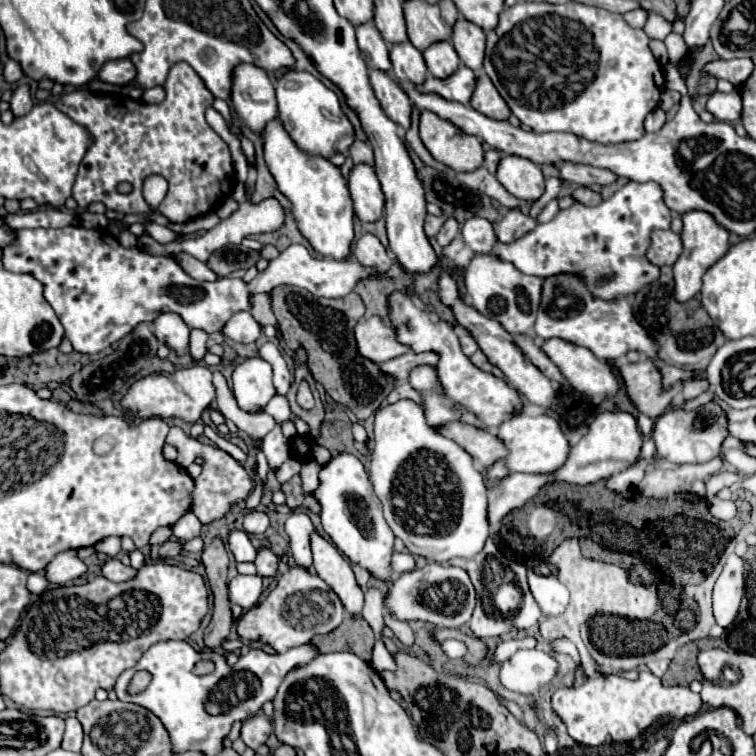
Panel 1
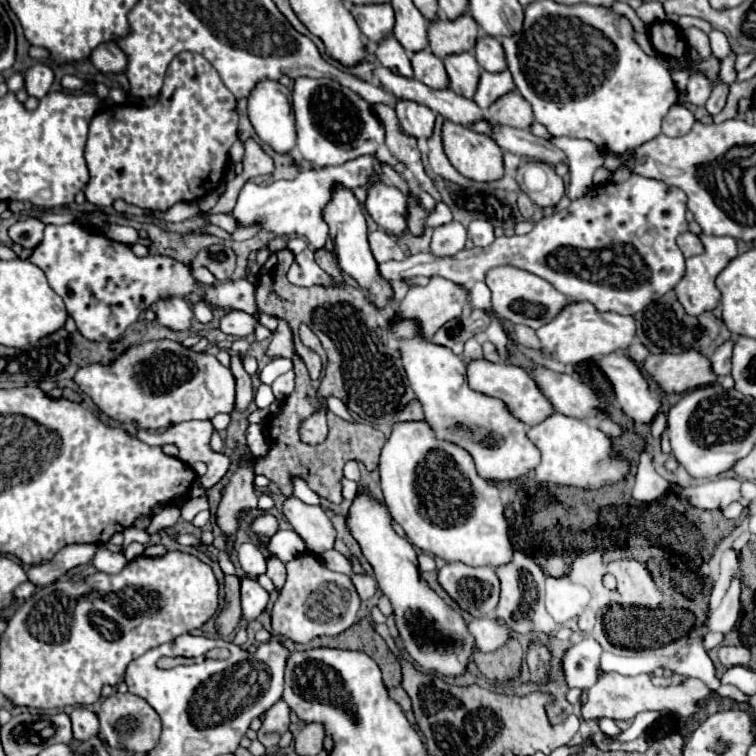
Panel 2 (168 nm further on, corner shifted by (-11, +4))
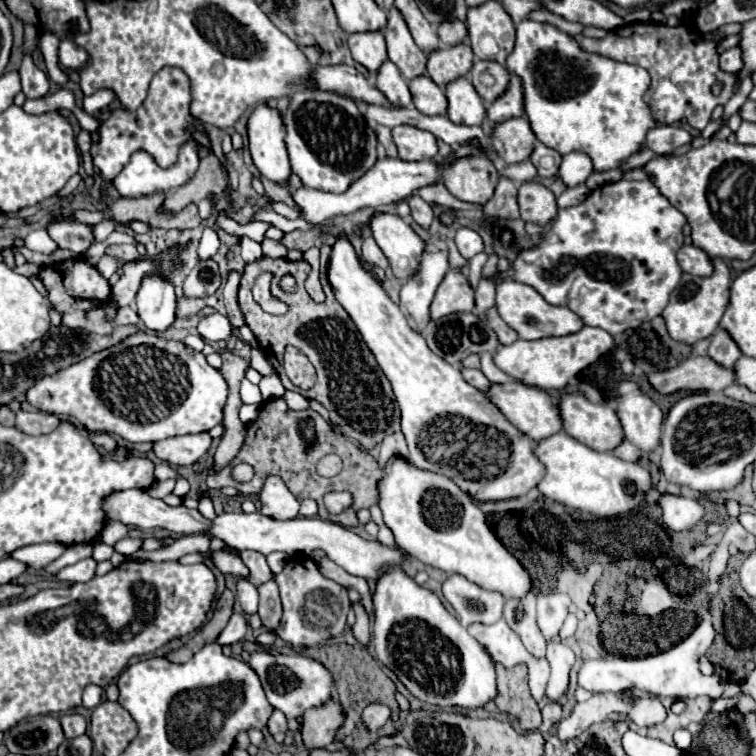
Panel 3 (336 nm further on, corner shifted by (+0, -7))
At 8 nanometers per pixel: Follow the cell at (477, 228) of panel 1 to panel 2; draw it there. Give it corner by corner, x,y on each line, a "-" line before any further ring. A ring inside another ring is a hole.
473,220
467,226
467,232
469,232
469,238
473,240
475,246
487,246
487,244
491,244
495,240
493,226
487,224
487,220

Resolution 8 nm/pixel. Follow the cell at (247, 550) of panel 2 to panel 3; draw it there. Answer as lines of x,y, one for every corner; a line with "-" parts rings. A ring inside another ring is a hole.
244,577
238,579
238,593
236,595
238,595
238,601
240,601
244,613
252,615
258,611
258,591
248,579
244,579

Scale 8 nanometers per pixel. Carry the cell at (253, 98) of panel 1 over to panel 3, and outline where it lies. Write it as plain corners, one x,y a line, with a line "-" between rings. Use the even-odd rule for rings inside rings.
268,103
256,105
248,117
248,141
254,165
258,171
276,183
288,183
290,163
284,145
286,129
280,117
280,111

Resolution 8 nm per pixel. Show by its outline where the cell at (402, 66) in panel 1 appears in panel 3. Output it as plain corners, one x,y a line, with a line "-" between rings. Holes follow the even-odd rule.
428,75
410,79
408,85
410,85
412,101
418,111
422,111
424,115
444,115
446,113
446,107
448,107
446,95

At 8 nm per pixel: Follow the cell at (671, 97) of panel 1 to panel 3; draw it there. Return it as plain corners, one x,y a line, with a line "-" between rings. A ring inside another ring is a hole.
732,47
720,55
720,69
728,73
738,73
742,69
742,55
740,49

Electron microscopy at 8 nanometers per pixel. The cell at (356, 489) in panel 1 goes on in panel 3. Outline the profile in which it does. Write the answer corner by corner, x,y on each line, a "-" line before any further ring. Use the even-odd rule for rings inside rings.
388,567
376,579
374,611
374,645
378,659
398,675
398,679
410,689
412,695
438,707
480,707
494,699
496,673
490,655
472,635
468,635
458,619
444,609
440,599
432,591
420,587
412,577
408,577
402,567

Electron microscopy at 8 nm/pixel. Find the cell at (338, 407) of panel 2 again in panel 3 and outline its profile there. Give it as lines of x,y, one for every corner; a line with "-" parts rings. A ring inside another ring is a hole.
286,391
286,393
284,393
284,399
286,399
288,407
290,407
290,409
294,409
294,411
298,411
298,409
310,409
310,403
308,403
308,399
306,399
306,397
302,397
300,393

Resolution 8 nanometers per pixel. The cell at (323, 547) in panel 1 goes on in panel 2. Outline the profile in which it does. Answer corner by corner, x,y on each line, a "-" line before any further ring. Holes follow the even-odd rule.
289,496
283,500
283,514
311,552
323,554
333,548
335,528
321,506
309,506
297,496

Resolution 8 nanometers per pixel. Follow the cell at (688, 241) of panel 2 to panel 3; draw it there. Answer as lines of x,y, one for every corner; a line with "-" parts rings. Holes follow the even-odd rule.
682,245
676,255
678,255
678,263
684,273
700,275
700,277
706,277
712,273
710,257
702,249
698,249
694,245

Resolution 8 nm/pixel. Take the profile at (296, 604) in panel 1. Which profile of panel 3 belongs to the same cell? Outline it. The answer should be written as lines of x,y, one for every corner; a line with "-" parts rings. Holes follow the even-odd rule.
242,551
240,553
242,563
250,569
250,577
264,577
264,581
274,579
278,589
280,589
280,599
282,599
282,619
280,625
276,627
276,635
294,645
294,647
310,647
310,645
318,645
322,641
328,641
330,637
336,637
344,631
346,627
346,615
350,609
350,599
348,599
348,591
322,577
316,563
310,557
290,557
288,565
284,567
282,573
272,575
264,555
256,553
256,551

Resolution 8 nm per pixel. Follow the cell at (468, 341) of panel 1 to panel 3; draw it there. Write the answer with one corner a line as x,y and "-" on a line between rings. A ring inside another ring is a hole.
462,367
460,373
462,373
462,377
464,377
472,387
476,387
476,389
480,389
480,391
486,391
486,389
490,387
490,381
482,375
480,369
466,369
466,367

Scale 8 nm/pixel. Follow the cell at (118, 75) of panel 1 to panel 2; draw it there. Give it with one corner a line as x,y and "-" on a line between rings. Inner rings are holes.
113,40
99,44
89,54
89,62
101,72
123,72
123,68
127,66
127,58
123,56
121,48

